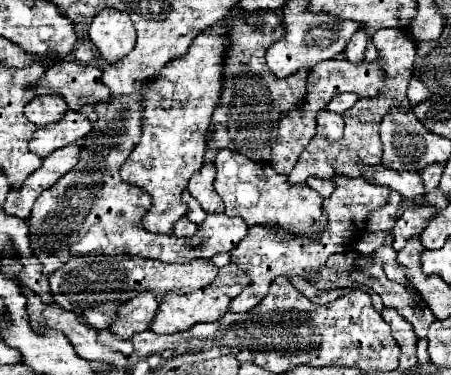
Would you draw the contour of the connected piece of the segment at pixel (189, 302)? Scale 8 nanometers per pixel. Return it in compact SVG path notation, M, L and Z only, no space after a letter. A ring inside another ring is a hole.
M230 262L228 266L220 268L214 282L208 284L206 288L200 288L198 292L192 292L192 294L186 294L186 296L180 296L180 294L162 296L158 314L152 320L150 330L158 332L158 334L174 334L174 332L184 332L184 330L188 330L190 326L194 326L198 322L216 322L230 310L228 308L230 300L246 288L246 282L248 282L248 276L238 268L238 264Z

